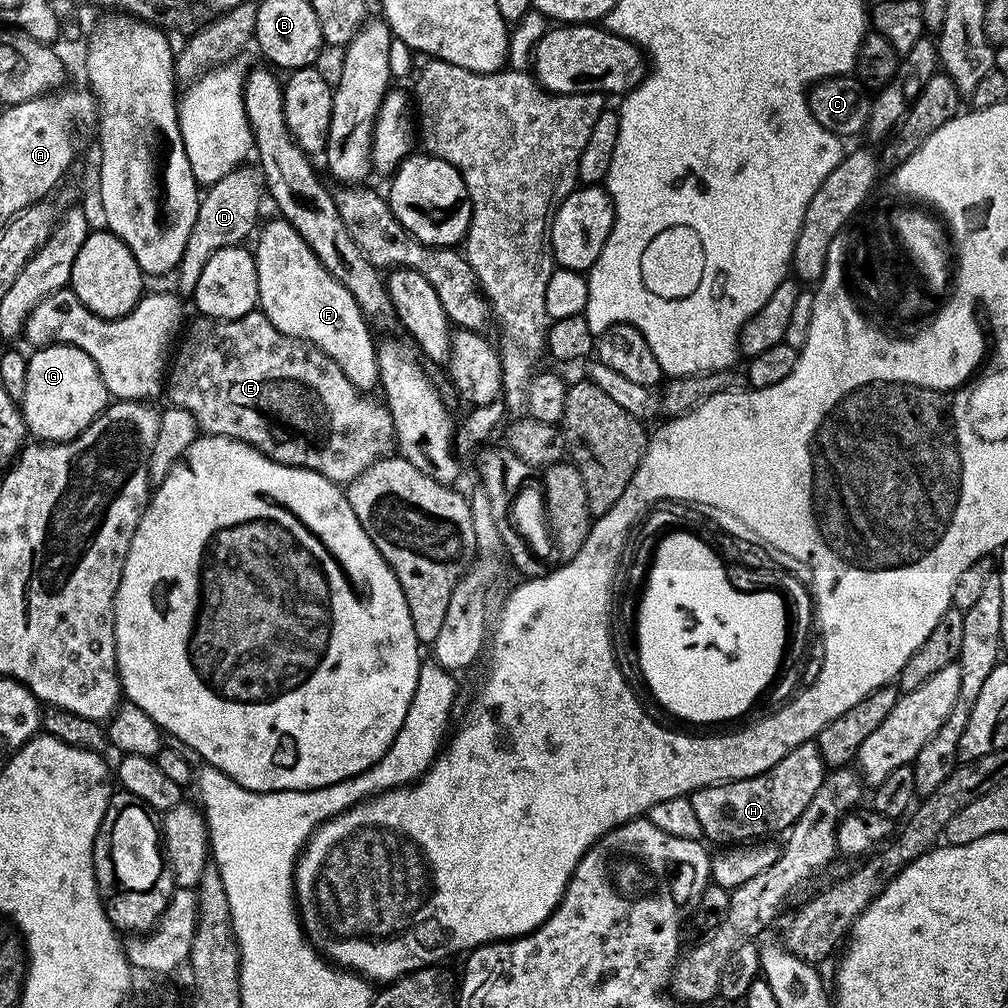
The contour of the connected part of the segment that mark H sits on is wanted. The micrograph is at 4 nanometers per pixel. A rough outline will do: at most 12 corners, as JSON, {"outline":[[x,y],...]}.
{"outline":[[814,742],[690,799],[705,841],[787,833],[826,775]]}

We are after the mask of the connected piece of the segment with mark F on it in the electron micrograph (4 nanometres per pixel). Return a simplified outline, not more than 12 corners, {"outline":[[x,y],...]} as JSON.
{"outline":[[282,218],[259,229],[259,311],[361,390],[380,383],[354,294]]}

